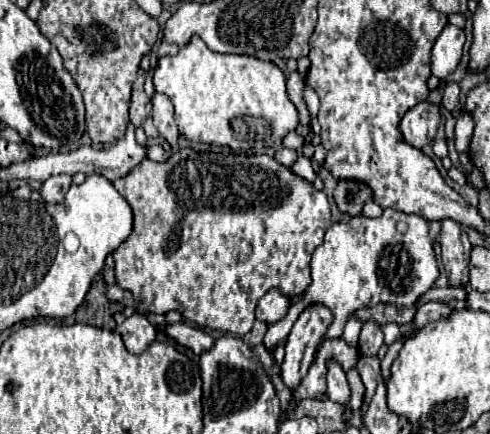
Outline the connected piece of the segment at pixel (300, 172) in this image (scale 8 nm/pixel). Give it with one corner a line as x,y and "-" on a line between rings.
299,156
297,162
291,166
291,170
293,170
297,176
305,178
307,182
313,182
317,177
317,173
311,168
311,164
309,164
309,160
307,160
305,156

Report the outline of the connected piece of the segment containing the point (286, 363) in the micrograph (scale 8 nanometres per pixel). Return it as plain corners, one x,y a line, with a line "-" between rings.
309,304
293,324
285,338
285,358
281,362
281,378
285,386
295,392
299,382
305,378
317,346
323,342
333,314
323,304

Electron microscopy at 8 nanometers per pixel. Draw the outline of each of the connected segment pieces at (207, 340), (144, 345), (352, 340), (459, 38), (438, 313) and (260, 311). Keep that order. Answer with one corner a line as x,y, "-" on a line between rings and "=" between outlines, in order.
177,322
177,324
165,326
163,332
167,336
171,336
173,340
177,340
179,344
191,348
195,354
203,354
205,350
213,348
213,344
215,344
215,338
211,334
207,334
201,328
193,328
189,324
185,324
185,322
=
137,312
133,316
129,316
121,326
117,326
117,332
121,334
121,338
131,354
141,354
143,350
147,350
149,344
157,336
155,326
143,314
137,314
=
349,318
347,326
345,326
345,332
343,332
343,338
345,338
345,342
349,342
351,346
357,346
357,340
359,340
361,326
363,326
363,322
361,322
359,318
=
447,24
433,44
433,52
431,52
433,76
445,80
457,68
463,54
463,44
465,44
465,32
459,30
457,26
=
437,300
437,302
427,302
427,304
421,304
421,306
417,308
417,312
415,312
411,324
413,324
415,332
417,332
417,330
421,330
425,324
429,324
429,322
447,318
451,312
453,312
453,308
449,306
449,302
441,302
441,300
=
269,290
257,304
255,308
255,316
261,322
267,324
275,324
279,322
289,310
289,300
285,298
285,294
281,294
281,290

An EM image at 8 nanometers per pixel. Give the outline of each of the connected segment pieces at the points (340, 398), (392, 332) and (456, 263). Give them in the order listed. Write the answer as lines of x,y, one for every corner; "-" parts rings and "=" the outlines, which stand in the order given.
329,362
327,396
329,396
331,402
337,402
341,406
347,406
349,404
349,384
347,384
345,372
337,366
337,362
=
391,322
391,324
385,324
385,326
383,326
383,334
385,334
385,344
389,346
389,344
393,344
395,340
401,338
401,328
399,328
399,324
=
441,220
441,232
437,236
441,242
441,260
449,276
451,286
463,286
469,282
469,252
471,242
465,230
455,220

